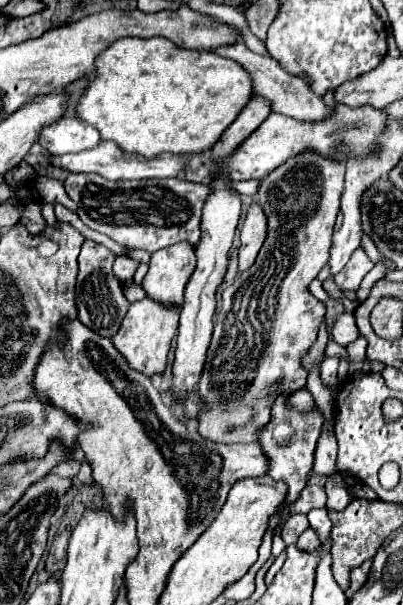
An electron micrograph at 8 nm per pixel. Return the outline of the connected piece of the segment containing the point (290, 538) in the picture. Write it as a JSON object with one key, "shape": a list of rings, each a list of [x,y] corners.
{"shape":[[[293,514],[293,516],[289,516],[287,522],[285,522],[283,532],[281,532],[281,538],[283,538],[283,542],[285,542],[287,546],[289,546],[289,544],[295,544],[297,538],[299,538],[299,534],[301,534],[303,530],[307,530],[307,528],[309,528],[307,516],[305,516],[305,514]]]}

